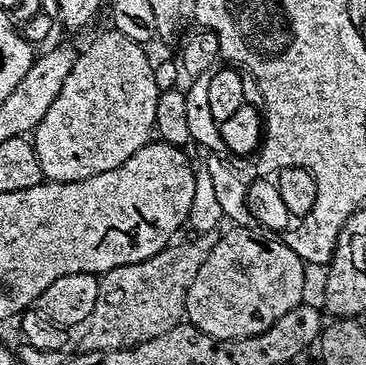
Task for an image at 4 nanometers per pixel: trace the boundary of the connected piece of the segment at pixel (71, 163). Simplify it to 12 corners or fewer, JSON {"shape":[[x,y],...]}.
{"shape":[[114,29],[77,54],[36,126],[53,183],[153,138],[147,50]]}

